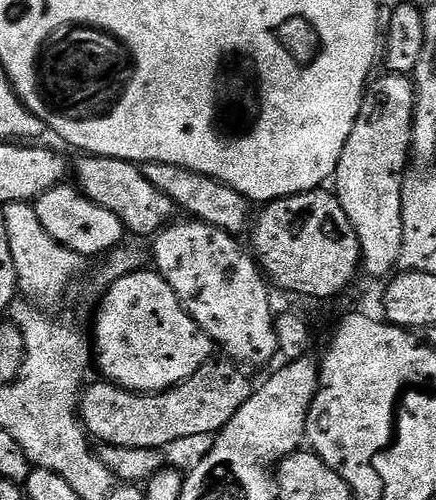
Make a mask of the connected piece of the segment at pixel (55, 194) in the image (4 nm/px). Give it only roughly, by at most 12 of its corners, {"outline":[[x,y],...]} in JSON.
{"outline":[[78,186],[33,201],[45,233],[73,253],[106,256],[124,242],[115,213]]}

